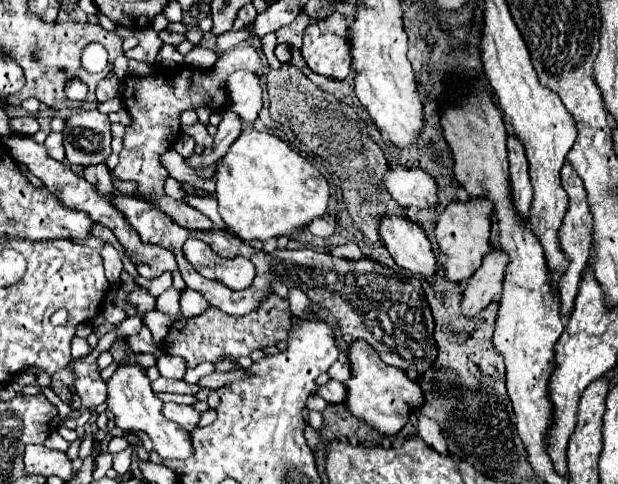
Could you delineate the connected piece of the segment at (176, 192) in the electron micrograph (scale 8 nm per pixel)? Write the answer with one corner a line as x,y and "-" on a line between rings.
169,177
165,181
164,190
166,195
173,197
177,201
184,201
184,197
186,196
186,192
181,187
180,183

